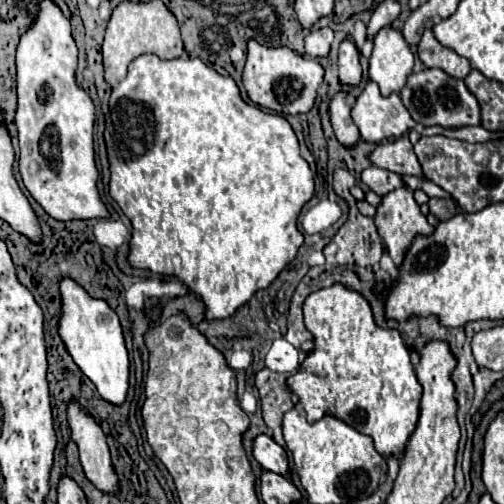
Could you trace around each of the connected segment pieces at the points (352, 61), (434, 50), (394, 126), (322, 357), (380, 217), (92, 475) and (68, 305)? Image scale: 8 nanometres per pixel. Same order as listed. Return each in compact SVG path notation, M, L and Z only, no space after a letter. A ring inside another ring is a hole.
M345 40L339 46L339 82L343 86L357 86L359 80L361 80L359 50L351 40Z
M427 30L419 42L419 58L427 68L439 68L453 78L465 78L471 72L469 60L441 46L431 30Z
M367 82L351 110L353 122L361 132L361 140L379 144L389 138L399 138L415 128L415 120L403 106L397 94L383 98L375 82Z
M333 284L307 296L303 312L305 312L305 326L315 338L315 350L305 358L297 374L289 376L287 386L291 388L293 394L297 394L299 402L303 404L307 420L315 422L323 414L333 414L343 422L347 422L349 426L353 426L357 432L371 436L381 456L401 456L407 448L409 436L417 428L419 404L423 394L423 386L415 376L411 354L401 334L393 328L377 326L373 310L369 302L363 298L363 294L349 290L343 284Z
M397 188L395 192L383 196L381 206L377 208L375 224L397 266L403 264L405 252L417 236L431 236L435 230L421 214L413 192L407 188Z
M77 402L69 404L69 426L73 430L73 440L79 446L79 458L85 470L85 476L103 492L111 492L111 488L115 488L115 470L111 468L111 454L103 436L103 430L99 428L99 424L95 424L95 420L91 420L91 416L87 416L87 410L81 408Z
M61 278L61 314L57 320L57 332L67 352L71 354L77 368L95 384L99 396L113 404L121 406L129 390L129 352L123 338L123 328L115 310L101 298L91 298L85 288L81 288L71 278Z

